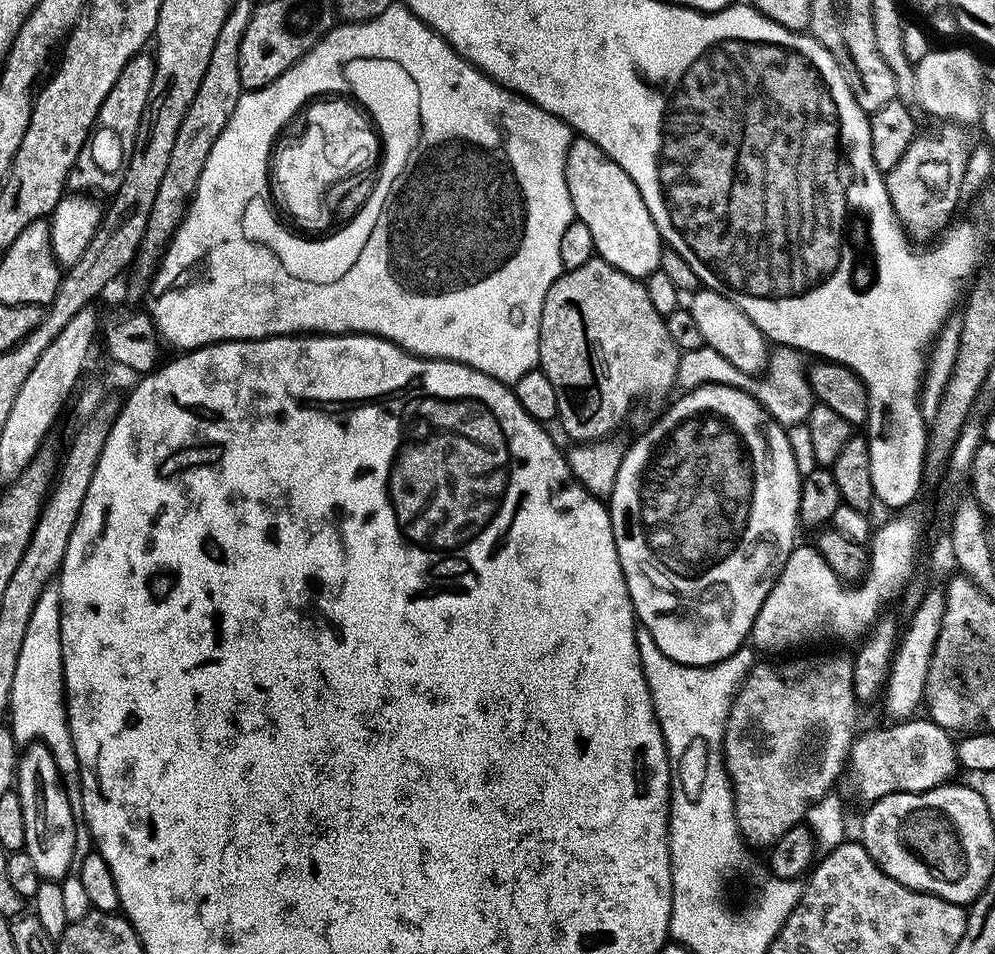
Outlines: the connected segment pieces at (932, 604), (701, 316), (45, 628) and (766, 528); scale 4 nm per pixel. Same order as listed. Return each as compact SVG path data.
M925 591L920 605L907 617L908 629L903 629L895 647L891 667L888 669L886 689L883 693L884 708L892 715L893 721L911 720L917 715L916 707L921 707L926 686L926 674L930 670L930 658L938 642L938 630L942 626L944 613L943 591Z
M697 290L687 297L686 306L702 333L705 345L722 354L741 374L760 374L765 371L770 353L769 341L754 326L754 322L750 322L750 318L746 318L746 314L742 314L742 310L734 306L734 302L730 302L730 298L717 292Z
M46 590L38 598L30 624L26 626L26 638L22 642L22 654L18 654L18 666L14 669L14 686L10 690L10 727L17 745L27 746L37 742L50 750L64 781L68 800L74 806L82 798L80 767L74 754L74 742L68 729L68 705L64 703L64 667L62 666L62 638L60 637L60 593Z
M703 384L684 395L677 395L676 401L632 445L629 443L625 447L622 466L618 466L618 478L610 497L614 542L618 546L622 574L626 578L637 621L650 630L650 638L654 638L662 654L674 662L695 668L704 664L720 664L739 648L745 647L754 618L762 602L766 602L766 594L770 594L782 566L786 566L786 558L790 558L792 549L798 544L796 528L800 518L798 502L802 475L795 465L786 428L767 412L751 391L743 392L742 389L734 384Z

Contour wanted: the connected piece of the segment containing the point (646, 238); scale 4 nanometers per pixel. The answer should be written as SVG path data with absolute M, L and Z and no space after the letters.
M581 135L573 139L566 154L566 186L570 190L575 219L586 222L590 235L594 237L596 256L599 259L610 262L610 266L622 270L627 276L637 278L647 278L650 273L659 269L662 251L660 231L654 226L654 218L650 218L646 202L642 202L638 186L634 186L630 174L626 174L626 170L622 170L618 162L614 162L594 142Z

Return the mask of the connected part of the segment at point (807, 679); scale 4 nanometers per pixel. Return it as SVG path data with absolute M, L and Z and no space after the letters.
M800 656L797 660L788 660L792 658L784 658L781 664L763 664L763 662L757 662L752 665L752 668L749 670L748 675L740 681L737 689L736 696L732 700L732 709L728 715L728 721L726 722L726 730L724 731L724 765L728 771L728 777L732 780L732 797L736 803L736 827L738 829L739 835L743 837L749 845L752 844L765 844L765 846L771 846L775 843L776 840L782 838L784 834L792 827L799 825L801 821L805 819L807 814L808 807L811 804L816 803L819 799L823 798L824 795L831 793L834 786L832 783L840 776L840 771L845 771L846 761L848 759L848 753L852 747L852 742L854 739L854 731L852 732L852 727L856 724L856 708L858 708L858 701L854 692L854 678L852 677L852 663L853 661L847 656Z

